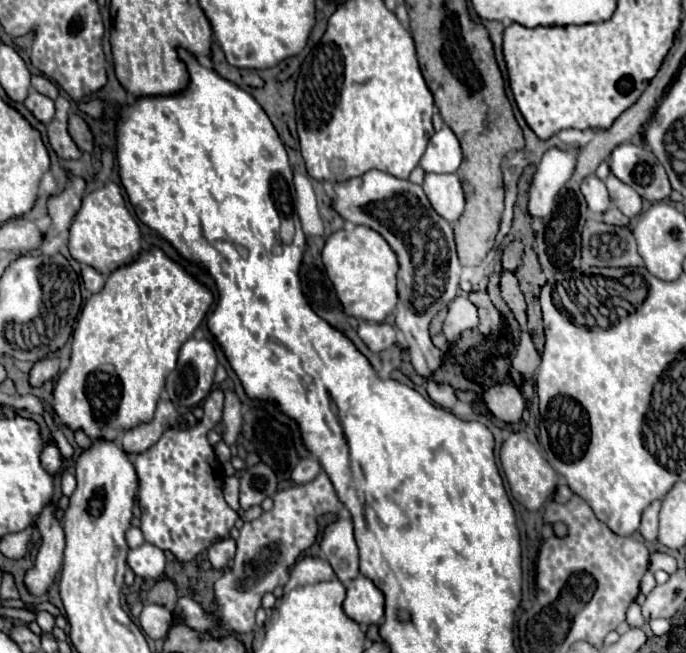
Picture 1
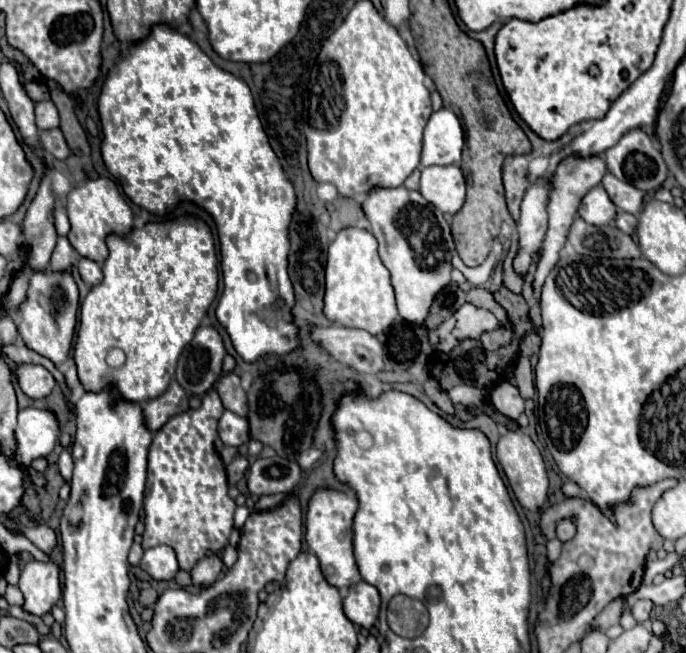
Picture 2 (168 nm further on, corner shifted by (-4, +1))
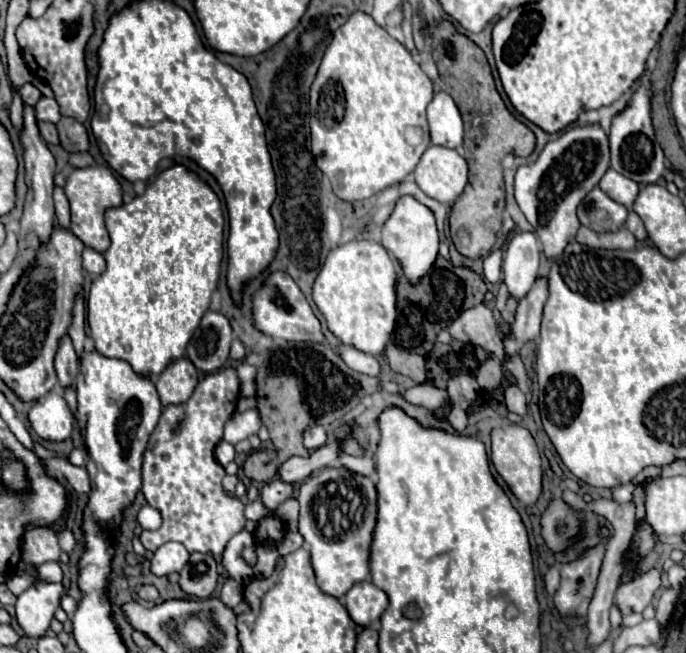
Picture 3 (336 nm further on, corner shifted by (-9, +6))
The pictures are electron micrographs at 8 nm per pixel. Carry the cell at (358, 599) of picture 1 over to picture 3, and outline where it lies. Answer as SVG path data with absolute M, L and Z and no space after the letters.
M370 580L358 582L346 594L346 610L350 618L360 626L370 626L372 622L380 620L386 606L388 606L388 596Z

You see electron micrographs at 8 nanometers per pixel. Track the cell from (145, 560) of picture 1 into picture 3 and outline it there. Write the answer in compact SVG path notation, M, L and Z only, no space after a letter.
M168 542L154 552L150 560L150 570L156 576L168 576L172 572L180 572L188 558L190 554L180 542Z

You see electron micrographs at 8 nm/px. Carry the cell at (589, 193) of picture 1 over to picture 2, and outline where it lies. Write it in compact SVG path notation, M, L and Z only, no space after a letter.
M601 185L593 187L579 203L579 215L585 219L589 225L609 225L613 223L617 209L611 203L609 195L603 191Z

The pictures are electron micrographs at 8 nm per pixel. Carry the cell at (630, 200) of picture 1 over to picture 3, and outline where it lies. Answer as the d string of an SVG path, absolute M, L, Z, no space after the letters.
M608 168L608 172L602 176L600 188L602 188L612 200L616 200L616 202L628 206L628 210L632 208L632 202L636 200L636 194L640 194L640 186L638 186L634 180L630 180L630 178L626 178L626 176L618 174L618 172L612 170L612 168Z

